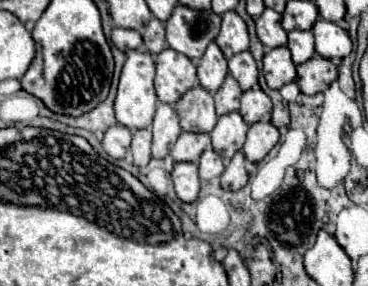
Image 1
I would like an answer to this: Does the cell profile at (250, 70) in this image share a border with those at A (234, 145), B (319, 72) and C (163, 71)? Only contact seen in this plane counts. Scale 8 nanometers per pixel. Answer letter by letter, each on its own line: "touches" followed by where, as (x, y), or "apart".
A: apart
B: apart
C: apart

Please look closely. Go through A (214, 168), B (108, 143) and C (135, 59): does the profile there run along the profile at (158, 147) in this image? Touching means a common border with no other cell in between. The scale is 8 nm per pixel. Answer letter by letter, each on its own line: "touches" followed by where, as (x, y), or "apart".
A: apart
B: apart
C: touches (153, 114)

